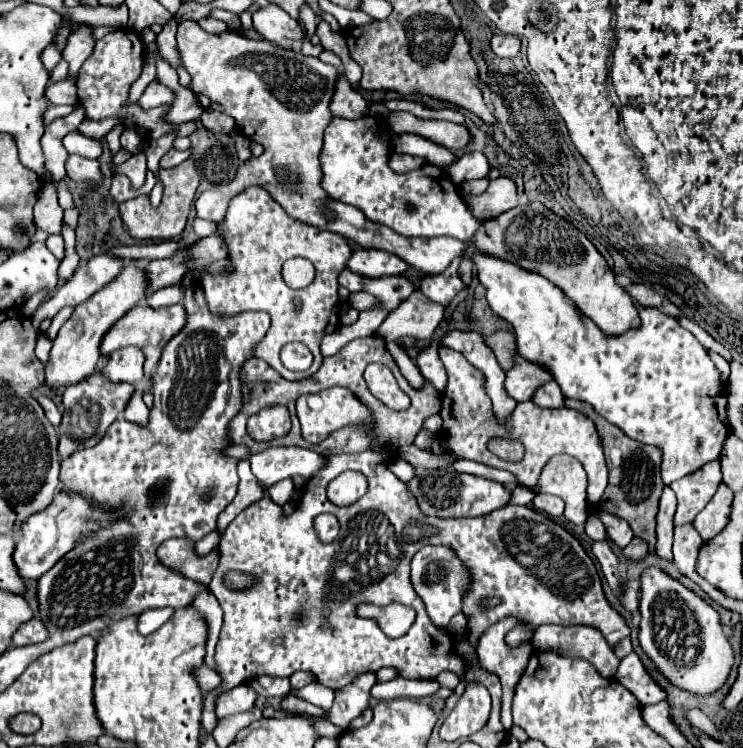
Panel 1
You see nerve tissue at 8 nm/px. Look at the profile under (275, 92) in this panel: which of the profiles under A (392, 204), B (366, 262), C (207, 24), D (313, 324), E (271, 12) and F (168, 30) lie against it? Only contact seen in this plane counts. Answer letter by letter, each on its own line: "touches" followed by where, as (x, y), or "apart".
A: touches (359, 206)
B: touches (385, 251)
C: touches (209, 32)
D: touches (286, 213)
E: touches (273, 43)
F: touches (177, 47)

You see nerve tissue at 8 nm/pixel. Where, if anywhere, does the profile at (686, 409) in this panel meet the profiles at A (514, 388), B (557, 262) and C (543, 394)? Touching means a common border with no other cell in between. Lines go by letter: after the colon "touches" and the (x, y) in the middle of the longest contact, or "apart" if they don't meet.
A: touches (537, 364)
B: touches (564, 293)
C: touches (559, 388)

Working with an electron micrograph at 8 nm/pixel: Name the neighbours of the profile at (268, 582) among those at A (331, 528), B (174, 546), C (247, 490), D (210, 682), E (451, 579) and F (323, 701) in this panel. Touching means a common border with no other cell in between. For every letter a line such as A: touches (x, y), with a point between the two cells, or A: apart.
A: touches (315, 531)
B: touches (216, 567)
C: touches (242, 510)
D: touches (218, 684)
E: touches (419, 595)
F: touches (324, 686)

